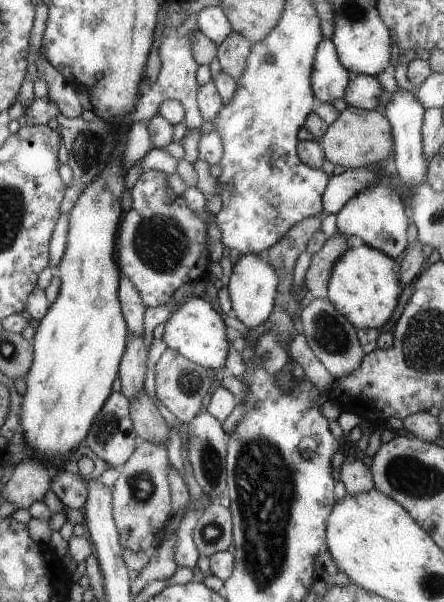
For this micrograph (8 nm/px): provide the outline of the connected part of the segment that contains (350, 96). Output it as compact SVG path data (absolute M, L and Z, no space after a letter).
M355 74L351 76L342 99L348 107L374 110L378 105L378 97L383 89L375 77Z

